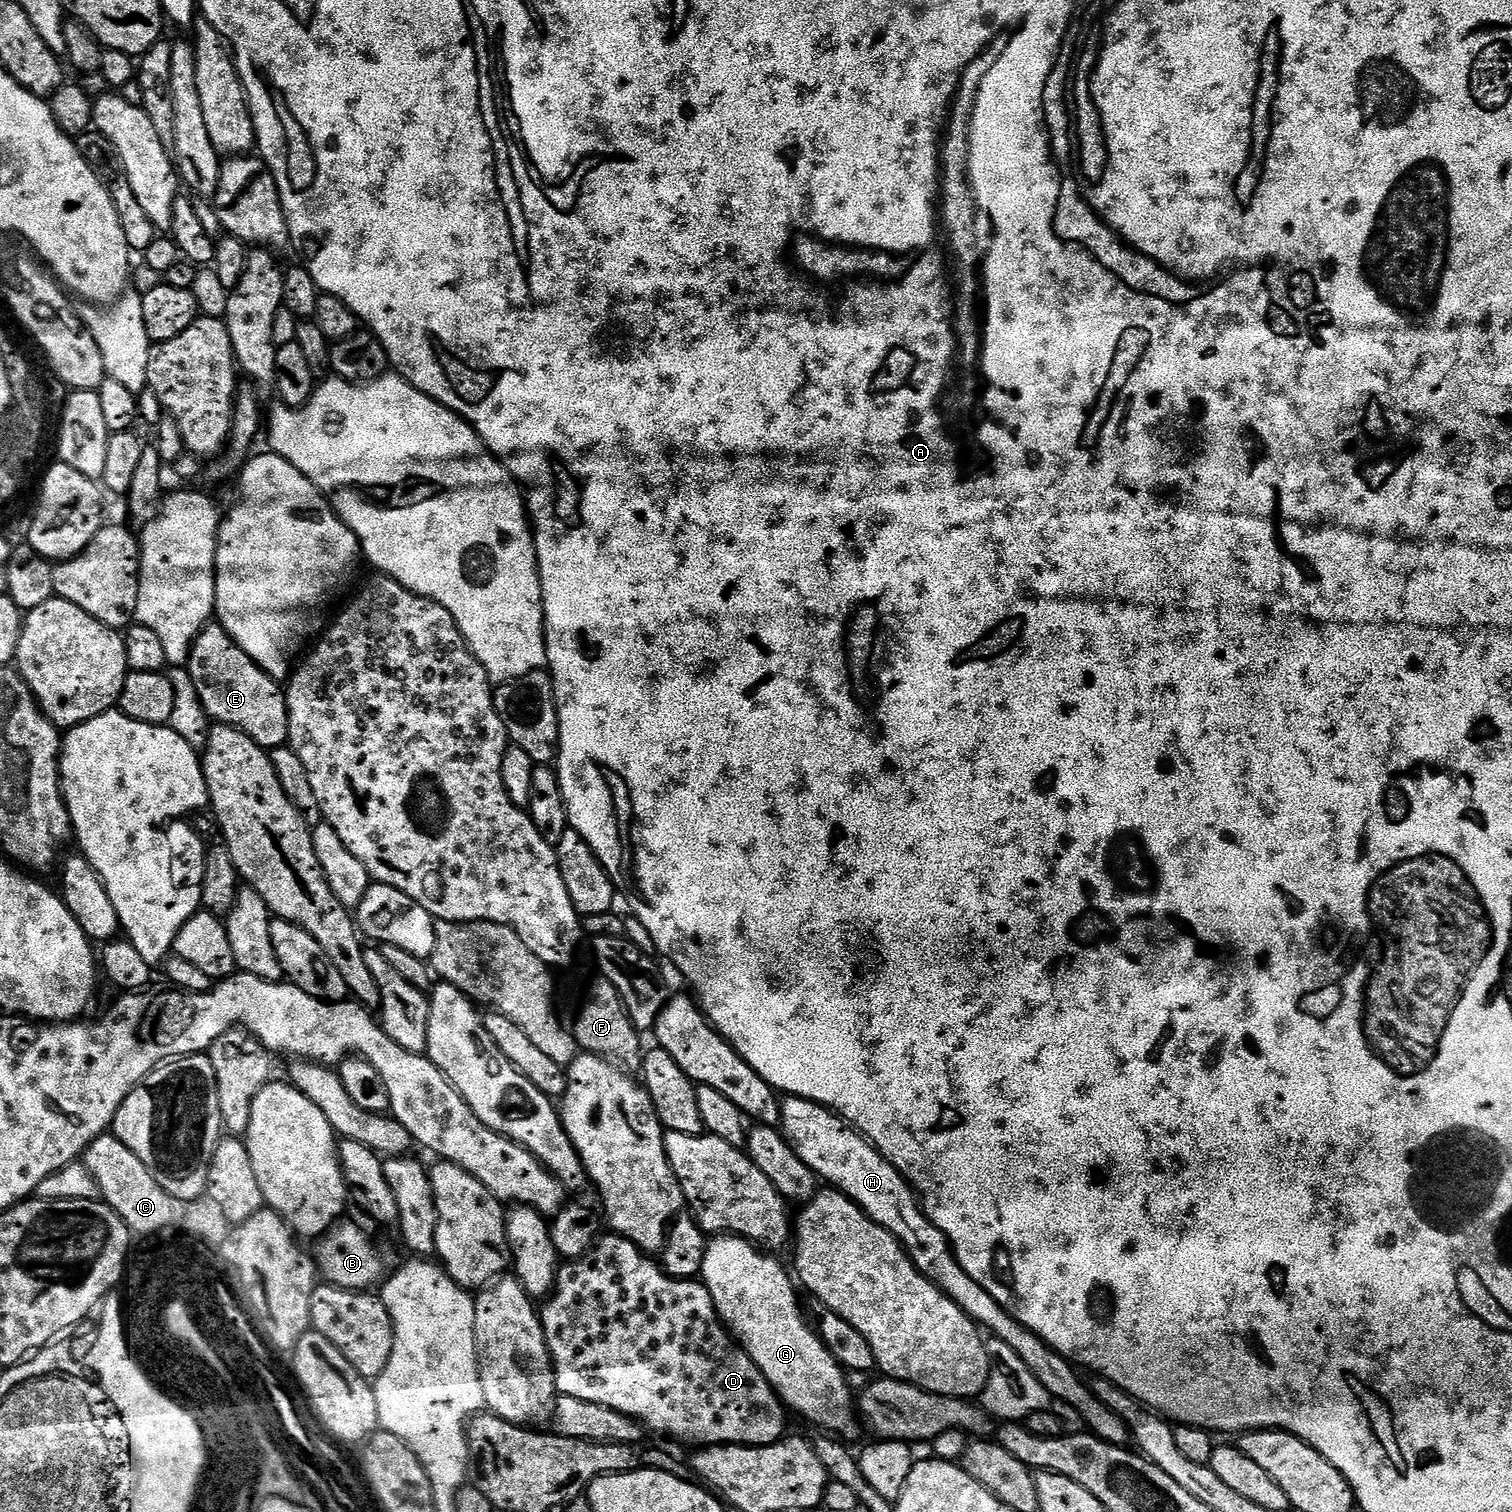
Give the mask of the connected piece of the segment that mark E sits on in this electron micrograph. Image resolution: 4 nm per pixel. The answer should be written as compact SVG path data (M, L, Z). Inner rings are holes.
M210 622L196 635L188 655L187 670L209 721L242 730L265 750L288 744L288 697L285 689L272 676L267 676L230 638L218 622Z

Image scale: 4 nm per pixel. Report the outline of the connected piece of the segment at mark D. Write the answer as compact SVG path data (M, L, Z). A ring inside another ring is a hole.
M604 1234L585 1256L559 1265L556 1273L556 1287L543 1301L544 1308L542 1304L539 1309L544 1337L548 1343L548 1353L552 1356L552 1367L556 1370L557 1393L570 1398L582 1398L582 1402L598 1402L598 1406L610 1406L610 1410L618 1410L632 1420L640 1421L649 1433L661 1432L664 1436L673 1436L676 1440L685 1440L688 1444L696 1444L695 1446L775 1444L785 1435L785 1405L762 1374L762 1370L758 1370L756 1363L745 1354L744 1349L736 1343L728 1329L724 1327L710 1298L710 1290L699 1279L677 1280L675 1276L669 1276L657 1261L655 1264L652 1260L655 1259L641 1252L640 1248L634 1246L634 1242L630 1242L626 1237Z

